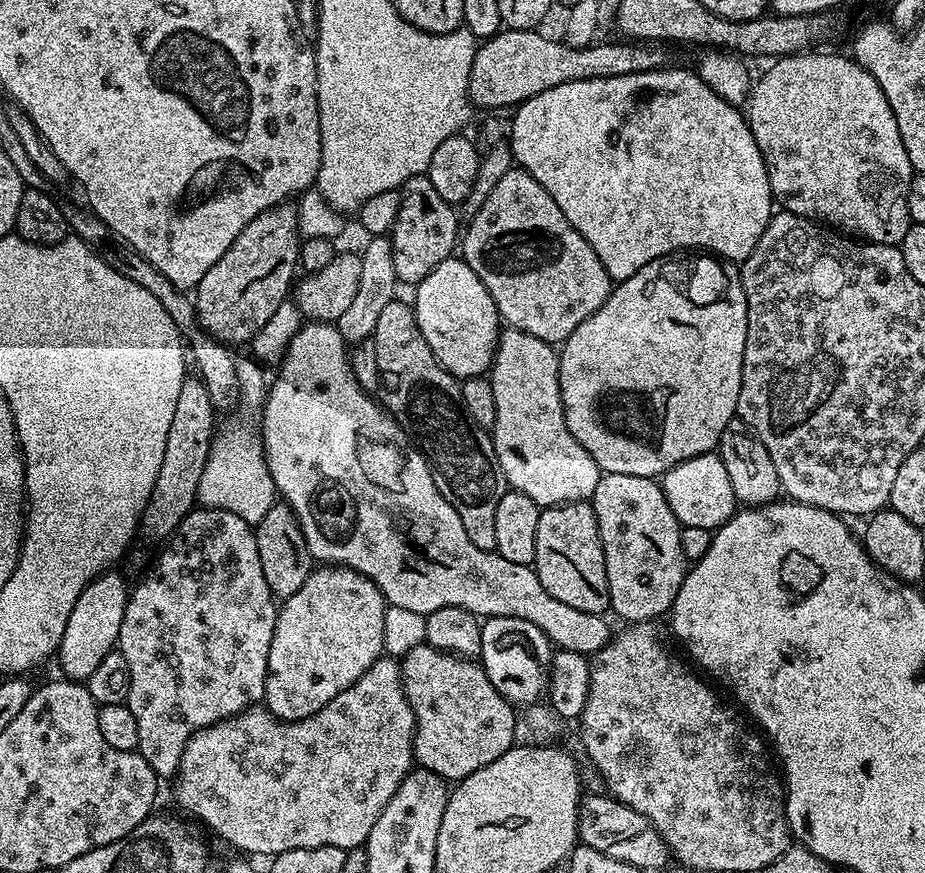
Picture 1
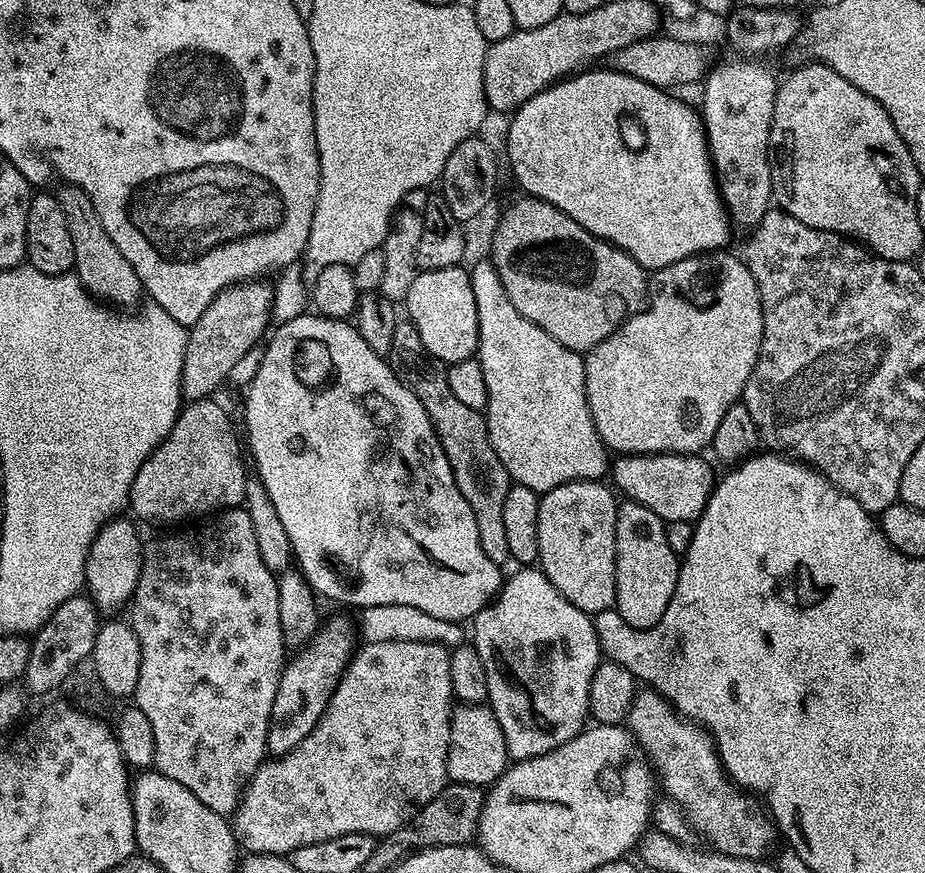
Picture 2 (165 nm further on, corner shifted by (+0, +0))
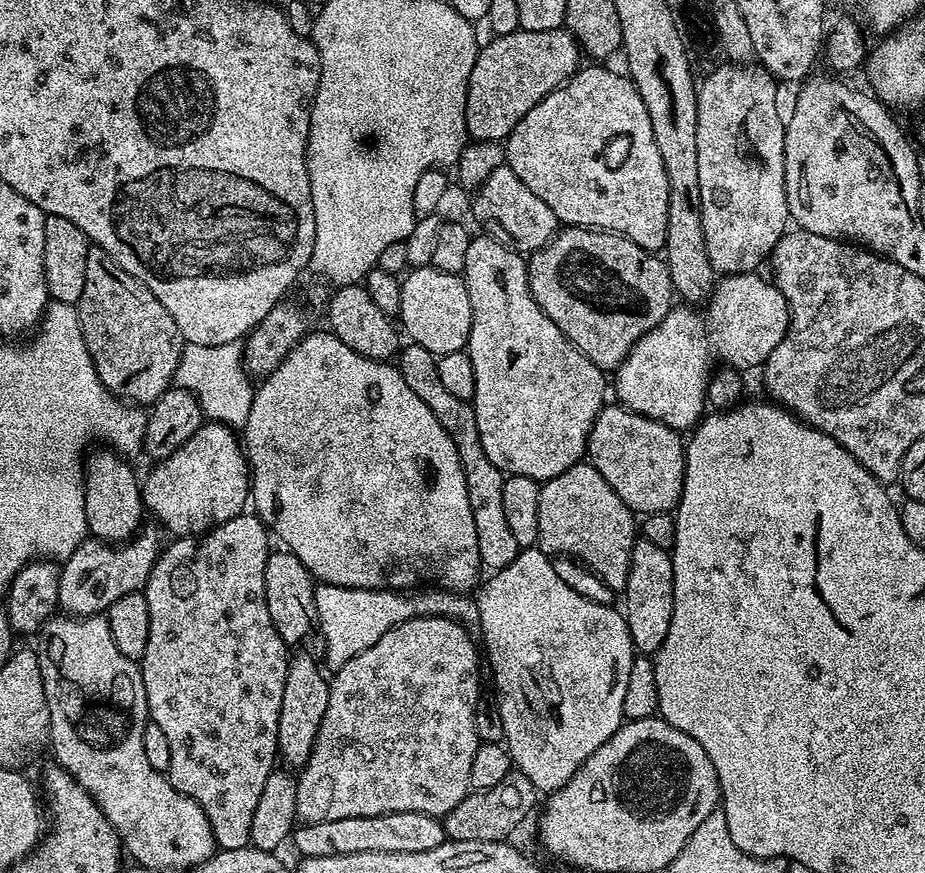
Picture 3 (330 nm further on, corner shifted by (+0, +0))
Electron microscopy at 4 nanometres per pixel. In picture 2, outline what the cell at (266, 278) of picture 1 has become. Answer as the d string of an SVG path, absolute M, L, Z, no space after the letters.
M257 278L222 289L214 298L214 302L210 302L210 306L206 306L206 314L202 314L202 318L198 318L198 322L188 328L186 354L182 362L182 378L180 379L180 395L185 401L215 397L216 391L223 386L224 379L247 358L248 351L256 343L259 345L265 339L266 333L269 331L268 319L272 316L272 288L264 283L268 282Z

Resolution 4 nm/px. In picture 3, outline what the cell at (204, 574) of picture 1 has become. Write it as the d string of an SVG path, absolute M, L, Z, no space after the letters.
M241 514L230 518L225 524L211 527L203 535L182 536L173 539L173 544L163 549L150 570L150 576L142 589L146 598L146 606L150 610L150 638L146 642L146 650L139 661L140 673L146 686L146 702L151 723L162 729L170 745L170 766L166 773L168 780L183 796L194 798L203 808L206 818L212 827L216 839L216 847L220 850L238 850L250 844L250 822L254 822L254 810L258 807L258 798L262 794L262 786L266 786L266 778L277 767L279 746L278 722L282 708L282 694L286 685L289 645L274 630L274 622L270 622L270 610L266 610L266 562L270 545L269 529L265 528L260 517L255 514Z

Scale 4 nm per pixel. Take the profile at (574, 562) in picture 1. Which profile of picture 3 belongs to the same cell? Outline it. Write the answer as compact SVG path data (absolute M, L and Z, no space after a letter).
M590 462L570 466L570 470L540 484L538 498L538 547L540 551L549 553L553 557L573 556L574 559L581 560L586 567L593 568L604 579L605 586L616 594L623 593L626 582L630 578L630 554L637 539L637 517L632 509L626 506L626 502L622 502L622 498L614 494L610 482L606 482L606 478L602 478L602 474L598 474L598 470Z

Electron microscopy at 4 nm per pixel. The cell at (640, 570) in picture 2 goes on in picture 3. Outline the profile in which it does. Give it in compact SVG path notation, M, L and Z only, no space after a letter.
M637 539L630 554L630 578L622 599L628 603L623 609L633 649L640 654L654 654L670 634L670 618L674 614L674 570L669 549L654 546L654 542Z

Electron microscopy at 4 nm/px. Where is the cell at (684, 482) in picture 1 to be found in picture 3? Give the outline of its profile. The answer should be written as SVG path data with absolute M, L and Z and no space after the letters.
M612 402L596 415L588 435L586 456L633 513L672 512L682 494L685 447L681 433L662 421L651 420Z

